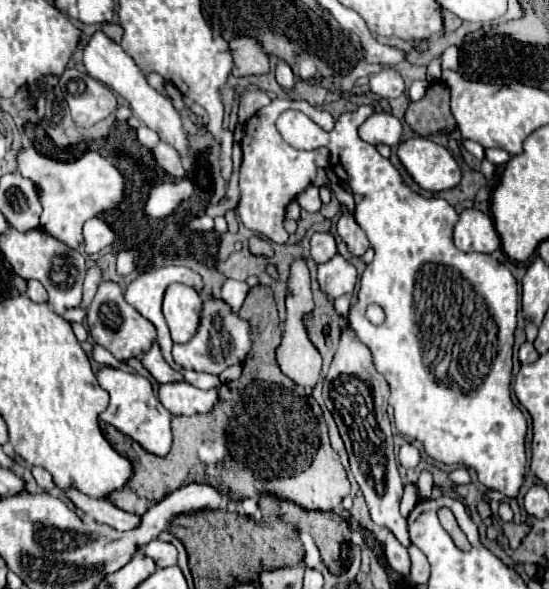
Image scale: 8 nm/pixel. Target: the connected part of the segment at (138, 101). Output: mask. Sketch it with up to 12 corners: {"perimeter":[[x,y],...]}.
{"perimeter":[[104,32],[84,48],[86,72],[128,100],[162,142],[186,150],[186,128],[134,60]]}

